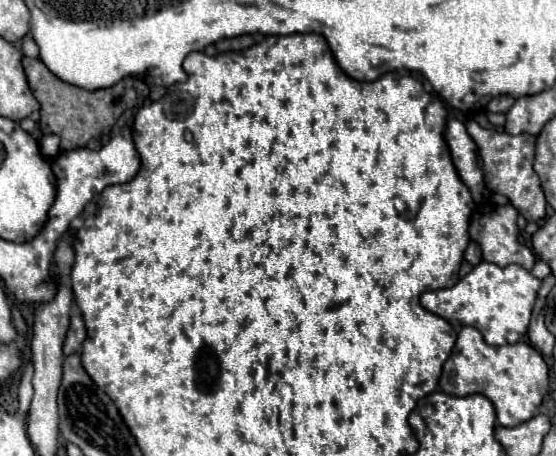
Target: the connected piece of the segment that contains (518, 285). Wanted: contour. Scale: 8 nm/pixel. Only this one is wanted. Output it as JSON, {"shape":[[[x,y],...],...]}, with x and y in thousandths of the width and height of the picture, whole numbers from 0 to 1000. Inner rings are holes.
{"shape":[[[863,575],[820,627],[763,640],[755,649],[755,667],[766,680],[806,702],[809,711],[820,706],[827,715],[849,715],[863,724],[874,754],[903,759],[903,754],[924,754],[939,746],[939,737],[946,732],[968,632],[971,614],[932,579],[899,588],[885,575]]]}

